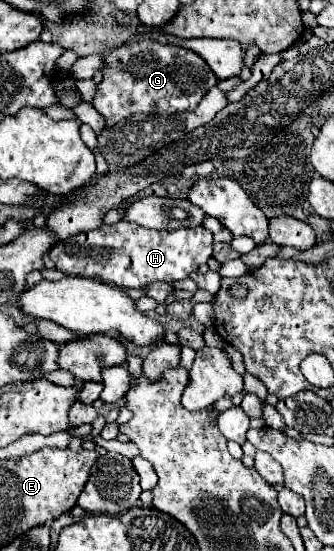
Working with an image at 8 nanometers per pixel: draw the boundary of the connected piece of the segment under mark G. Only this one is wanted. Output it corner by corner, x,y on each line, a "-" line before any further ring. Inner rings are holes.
155,40
129,42
105,56
103,82
97,86
93,106
105,116
107,126
135,112
185,112
195,110
203,94
219,80
207,62
193,50

